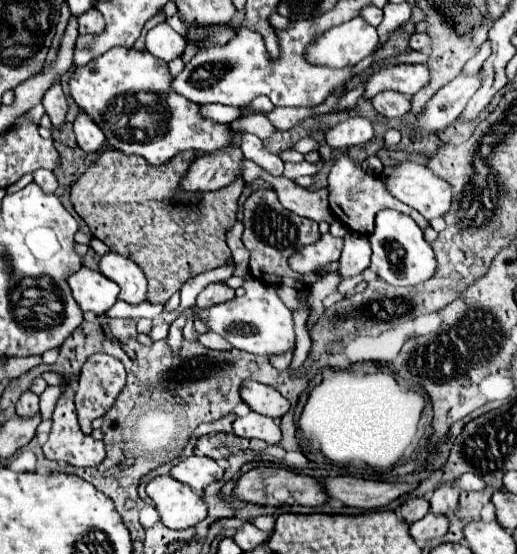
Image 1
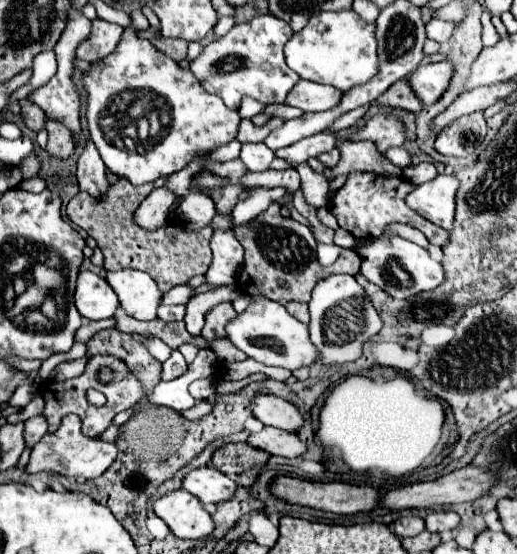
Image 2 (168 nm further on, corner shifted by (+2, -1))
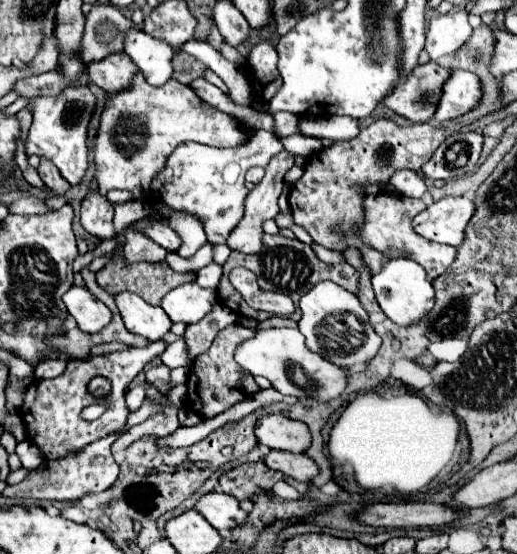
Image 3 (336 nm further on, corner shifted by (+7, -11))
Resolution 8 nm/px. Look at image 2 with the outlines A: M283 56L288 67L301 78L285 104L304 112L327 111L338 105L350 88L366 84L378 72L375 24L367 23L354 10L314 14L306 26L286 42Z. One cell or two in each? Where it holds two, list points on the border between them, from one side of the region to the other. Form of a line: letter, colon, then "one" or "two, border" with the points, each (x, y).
A: two, border (301, 80), (307, 79), (318, 83), (331, 84), (343, 93)

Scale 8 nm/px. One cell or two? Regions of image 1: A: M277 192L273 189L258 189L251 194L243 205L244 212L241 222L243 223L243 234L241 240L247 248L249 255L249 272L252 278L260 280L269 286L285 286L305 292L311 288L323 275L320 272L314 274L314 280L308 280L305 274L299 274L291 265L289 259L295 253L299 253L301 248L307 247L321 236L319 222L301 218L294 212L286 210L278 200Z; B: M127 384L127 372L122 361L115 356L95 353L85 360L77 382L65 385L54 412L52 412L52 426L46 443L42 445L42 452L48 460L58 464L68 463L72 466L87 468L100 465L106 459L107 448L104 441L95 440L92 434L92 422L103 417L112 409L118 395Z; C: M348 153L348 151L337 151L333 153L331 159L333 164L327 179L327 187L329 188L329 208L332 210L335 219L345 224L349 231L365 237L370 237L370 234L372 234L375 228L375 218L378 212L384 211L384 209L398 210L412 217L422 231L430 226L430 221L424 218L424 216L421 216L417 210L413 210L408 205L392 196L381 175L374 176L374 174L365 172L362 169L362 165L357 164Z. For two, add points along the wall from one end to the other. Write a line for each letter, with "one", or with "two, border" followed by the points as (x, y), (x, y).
A: one
B: two, border (74, 384), (72, 402), (75, 405), (77, 423), (79, 428), (89, 435)
C: one

